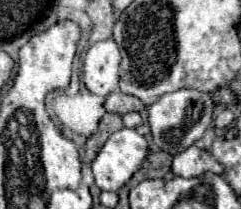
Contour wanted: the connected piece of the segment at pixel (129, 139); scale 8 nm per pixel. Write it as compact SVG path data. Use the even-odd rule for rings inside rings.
M117 130L109 136L109 140L105 142L105 146L93 162L95 184L101 190L121 190L127 184L127 180L143 166L147 154L149 144L137 130Z

